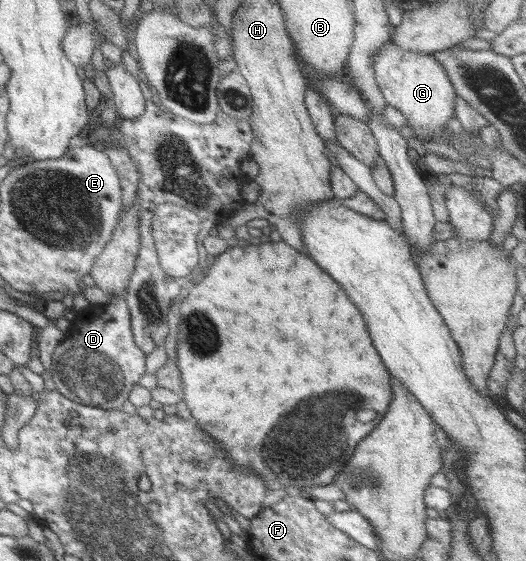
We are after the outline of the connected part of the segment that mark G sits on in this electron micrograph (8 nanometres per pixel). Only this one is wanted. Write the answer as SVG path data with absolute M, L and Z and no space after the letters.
M390 41L372 56L372 69L388 106L395 107L406 116L414 132L414 143L427 142L436 131L445 129L450 119L455 116L456 91L446 70L434 54L404 51Z

